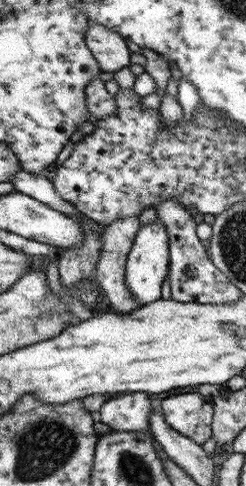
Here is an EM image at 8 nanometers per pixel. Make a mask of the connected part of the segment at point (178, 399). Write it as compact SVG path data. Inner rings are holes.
M180 393L164 398L161 410L167 424L202 445L213 436L213 398L200 393Z

